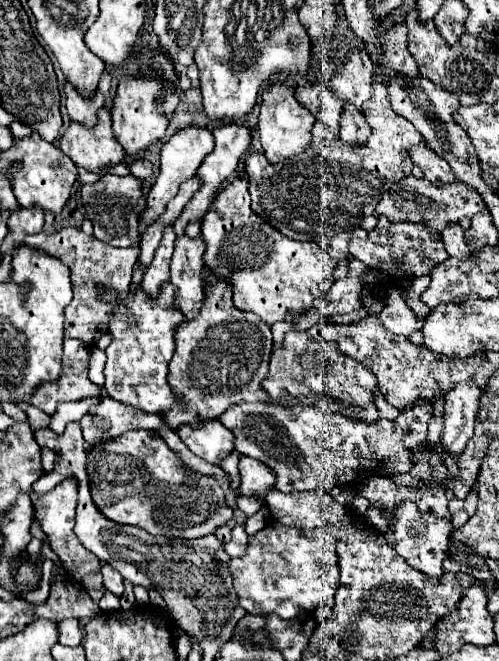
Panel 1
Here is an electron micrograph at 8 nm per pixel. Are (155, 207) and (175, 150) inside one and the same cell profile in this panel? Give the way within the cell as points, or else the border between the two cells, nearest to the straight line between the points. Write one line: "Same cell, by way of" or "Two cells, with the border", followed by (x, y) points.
Same cell, by way of (166, 179)

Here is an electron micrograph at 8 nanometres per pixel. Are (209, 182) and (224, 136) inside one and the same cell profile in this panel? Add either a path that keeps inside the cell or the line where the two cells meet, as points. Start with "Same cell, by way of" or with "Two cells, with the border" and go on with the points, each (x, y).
Same cell, by way of (216, 159)

